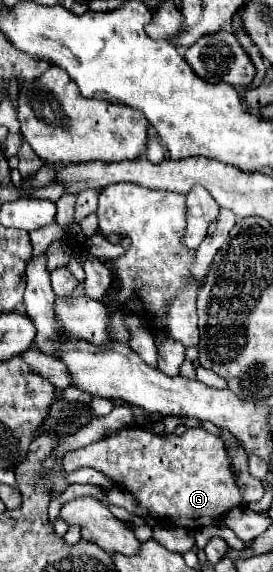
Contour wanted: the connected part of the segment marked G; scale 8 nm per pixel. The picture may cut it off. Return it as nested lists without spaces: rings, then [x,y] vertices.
[[[143,427],[123,429],[87,447],[67,451],[63,467],[67,473],[81,467],[101,471],[111,477],[115,485],[133,493],[137,503],[147,507],[157,519],[187,529],[211,525],[229,509],[243,503],[223,441],[205,429],[187,429],[181,437],[155,435]]]

